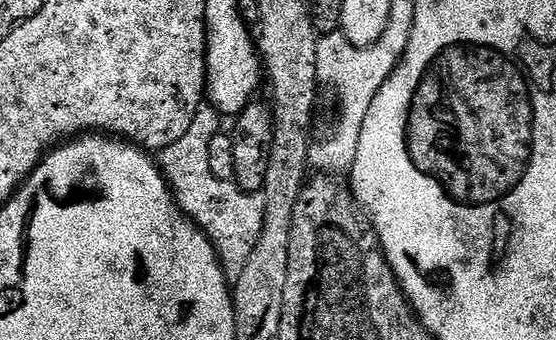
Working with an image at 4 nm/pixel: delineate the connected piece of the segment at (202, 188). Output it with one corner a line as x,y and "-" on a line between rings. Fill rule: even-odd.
181,140
160,149
157,156
166,181
175,191
175,202
180,211
205,232
217,250
218,260
226,271
226,277
236,280
245,269
246,260
262,234
266,218
266,196
259,190
243,189
249,191
245,192
237,188
239,186
236,183
215,177
209,158
208,143
205,145
205,176
185,176
189,168
185,168
185,152
181,152

